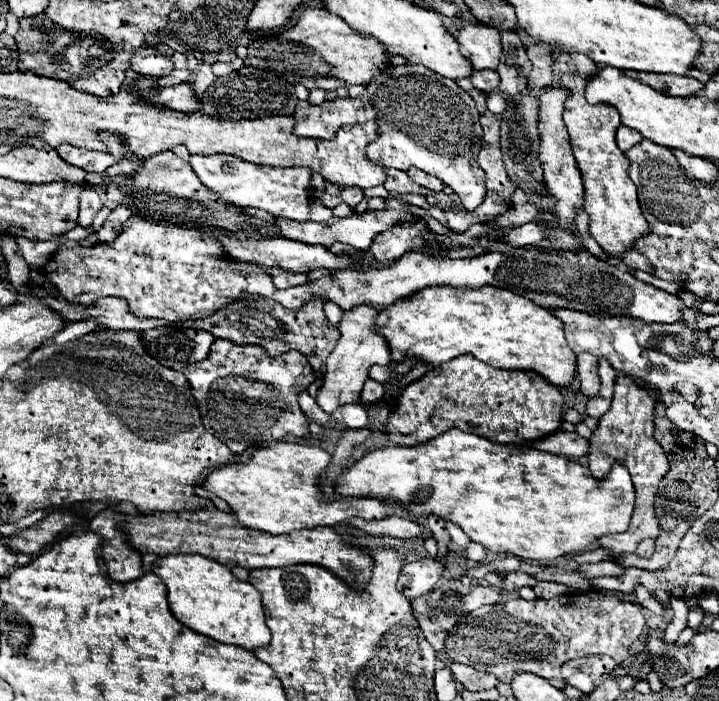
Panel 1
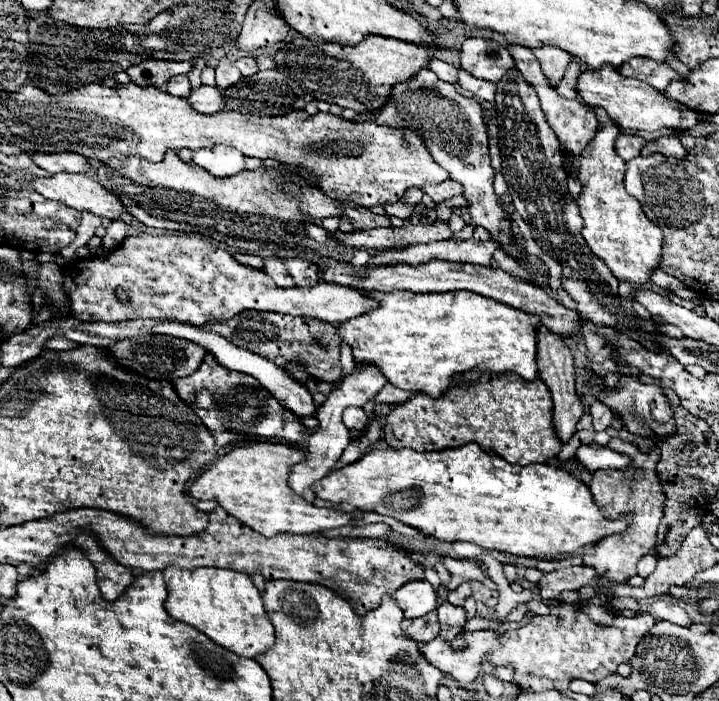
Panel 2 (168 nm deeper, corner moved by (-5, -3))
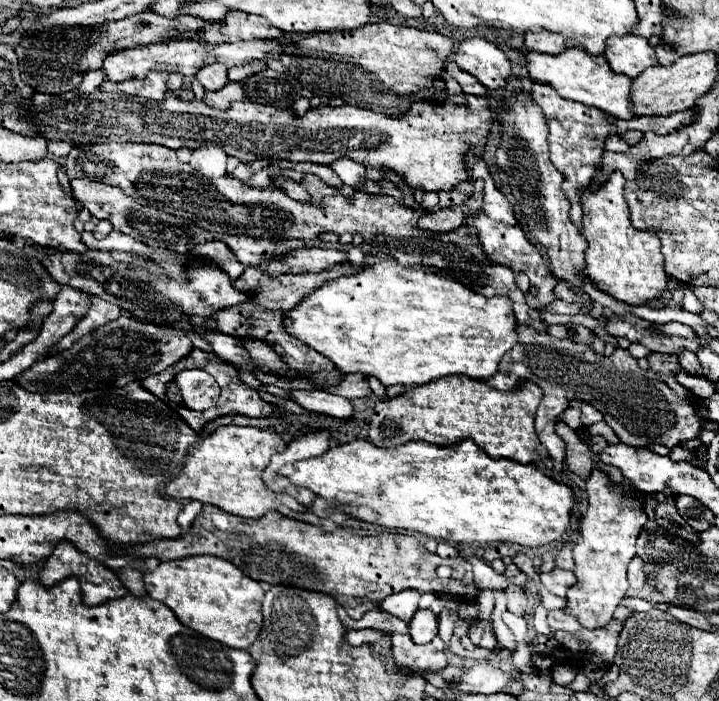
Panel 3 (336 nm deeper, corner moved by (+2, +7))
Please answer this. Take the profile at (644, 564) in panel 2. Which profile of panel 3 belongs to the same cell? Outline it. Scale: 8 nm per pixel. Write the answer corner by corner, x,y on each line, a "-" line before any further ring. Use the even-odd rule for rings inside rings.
635,556
635,558
629,562
629,584
631,584
631,588
639,590
639,588
643,588
643,582
645,582
643,562

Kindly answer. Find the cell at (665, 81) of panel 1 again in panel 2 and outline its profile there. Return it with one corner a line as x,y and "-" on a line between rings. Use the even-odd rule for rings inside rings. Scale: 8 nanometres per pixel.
632,58
626,64
622,64
618,70
622,76
638,78
660,92
664,92
668,84
682,80
682,76
676,74
668,64
656,64
654,60
642,60
642,58

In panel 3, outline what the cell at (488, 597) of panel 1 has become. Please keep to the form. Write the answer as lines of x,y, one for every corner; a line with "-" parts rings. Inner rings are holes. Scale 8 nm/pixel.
417,610
417,614
409,622
409,636
417,644
427,644
437,634
437,622
431,610

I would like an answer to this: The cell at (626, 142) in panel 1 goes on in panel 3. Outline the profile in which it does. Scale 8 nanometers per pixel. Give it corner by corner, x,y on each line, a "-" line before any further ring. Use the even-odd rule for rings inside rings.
611,134
609,138
605,138
605,146
603,146
607,152
625,152
625,150
629,150
629,144
621,138
621,136
617,136
617,134

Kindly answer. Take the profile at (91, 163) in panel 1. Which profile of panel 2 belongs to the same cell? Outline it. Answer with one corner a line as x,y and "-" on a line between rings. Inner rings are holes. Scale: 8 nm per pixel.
36,152
32,154
34,156
34,162
48,170
50,174
56,174
56,172
76,172
76,174
86,174
92,170
92,164
76,154
76,152
58,152
58,154
42,154
42,152

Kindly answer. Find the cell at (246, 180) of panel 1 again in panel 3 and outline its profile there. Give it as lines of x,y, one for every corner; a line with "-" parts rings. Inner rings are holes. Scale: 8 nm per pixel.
203,146
193,150
189,164
207,178
219,178
227,174
225,162
227,162
227,154
219,146

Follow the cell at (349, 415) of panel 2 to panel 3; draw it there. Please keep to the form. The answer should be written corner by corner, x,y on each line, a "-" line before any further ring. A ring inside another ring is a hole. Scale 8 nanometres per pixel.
289,390
287,396
309,412
329,414
335,418
349,418
353,414
353,406
347,398
325,390

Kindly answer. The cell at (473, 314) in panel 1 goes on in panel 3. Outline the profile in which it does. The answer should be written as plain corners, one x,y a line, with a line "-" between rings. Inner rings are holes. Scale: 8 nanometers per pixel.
387,258
377,260
353,276
339,276
315,288
313,294
285,312
285,316
283,322
289,336
331,358
341,372
375,376
383,386
421,386
451,374
467,374
483,380
497,372
503,354
517,344
517,320
509,298
485,298
461,286
461,282
425,272
423,268
401,266

